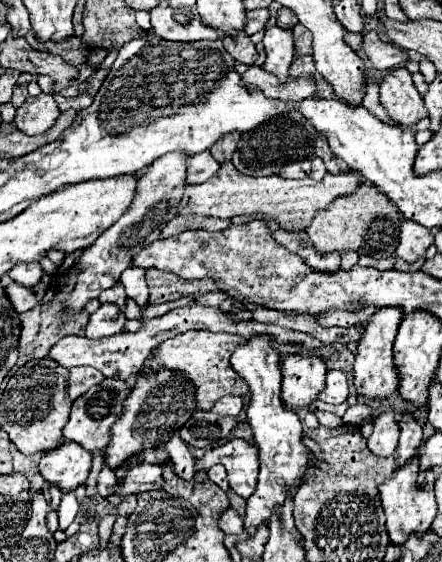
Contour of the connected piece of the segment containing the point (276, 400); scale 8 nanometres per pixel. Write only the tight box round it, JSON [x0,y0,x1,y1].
[232,334,310,534]

